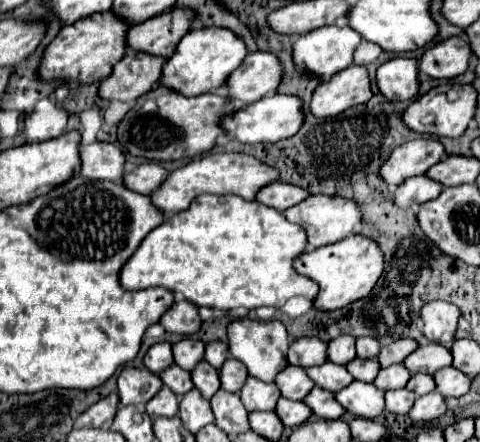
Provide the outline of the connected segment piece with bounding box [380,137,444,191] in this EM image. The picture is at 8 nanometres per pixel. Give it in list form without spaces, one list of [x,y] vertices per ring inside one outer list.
[[[432,137],[414,139],[392,151],[390,159],[380,169],[380,177],[387,187],[394,191],[406,179],[414,175],[426,175],[426,171],[432,165],[436,165],[442,157],[444,147],[438,139]]]

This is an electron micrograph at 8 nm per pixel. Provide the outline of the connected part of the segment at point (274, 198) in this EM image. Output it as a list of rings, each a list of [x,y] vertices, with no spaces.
[[[282,181],[268,183],[256,193],[256,201],[264,203],[264,205],[280,211],[280,213],[286,211],[288,207],[298,205],[306,197],[308,197],[308,191],[304,191],[302,187],[290,185],[290,183],[282,183]]]

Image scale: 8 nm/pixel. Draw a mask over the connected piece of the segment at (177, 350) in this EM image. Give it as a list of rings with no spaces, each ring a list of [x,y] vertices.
[[[186,337],[172,345],[172,355],[174,355],[174,363],[178,367],[192,371],[192,367],[196,367],[196,363],[200,363],[204,357],[204,343]]]

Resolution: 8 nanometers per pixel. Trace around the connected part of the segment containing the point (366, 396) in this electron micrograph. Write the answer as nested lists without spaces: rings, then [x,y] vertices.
[[[352,381],[348,387],[340,389],[336,401],[352,415],[364,419],[376,419],[384,411],[384,393],[376,389],[372,383]]]

